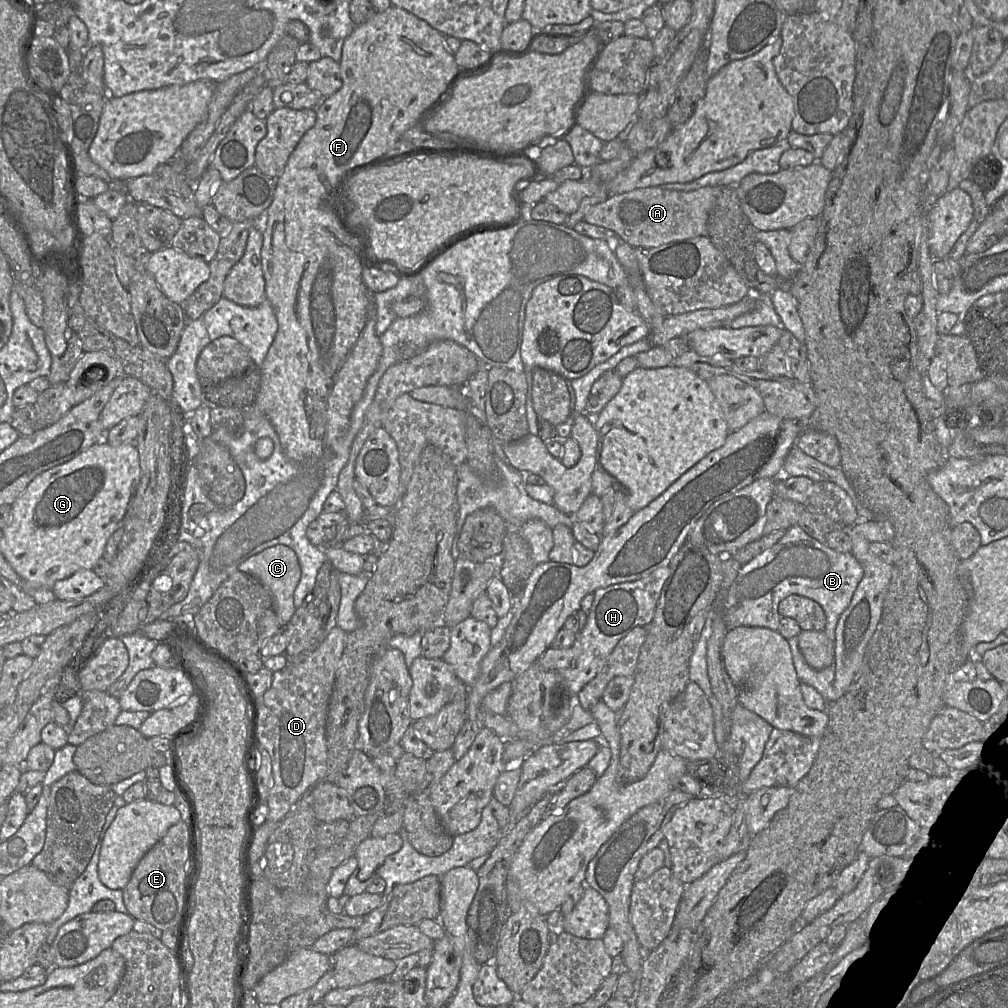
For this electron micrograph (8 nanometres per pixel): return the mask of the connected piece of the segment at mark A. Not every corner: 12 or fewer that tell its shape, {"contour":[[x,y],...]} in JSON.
{"contour":[[722,187],[639,188],[583,221],[633,248],[707,235]]}

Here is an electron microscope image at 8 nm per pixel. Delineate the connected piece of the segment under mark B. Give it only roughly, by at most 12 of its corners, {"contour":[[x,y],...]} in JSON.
{"contour":[[788,528],[727,590],[727,630],[778,631],[779,603],[818,603],[835,629],[864,571]]}

